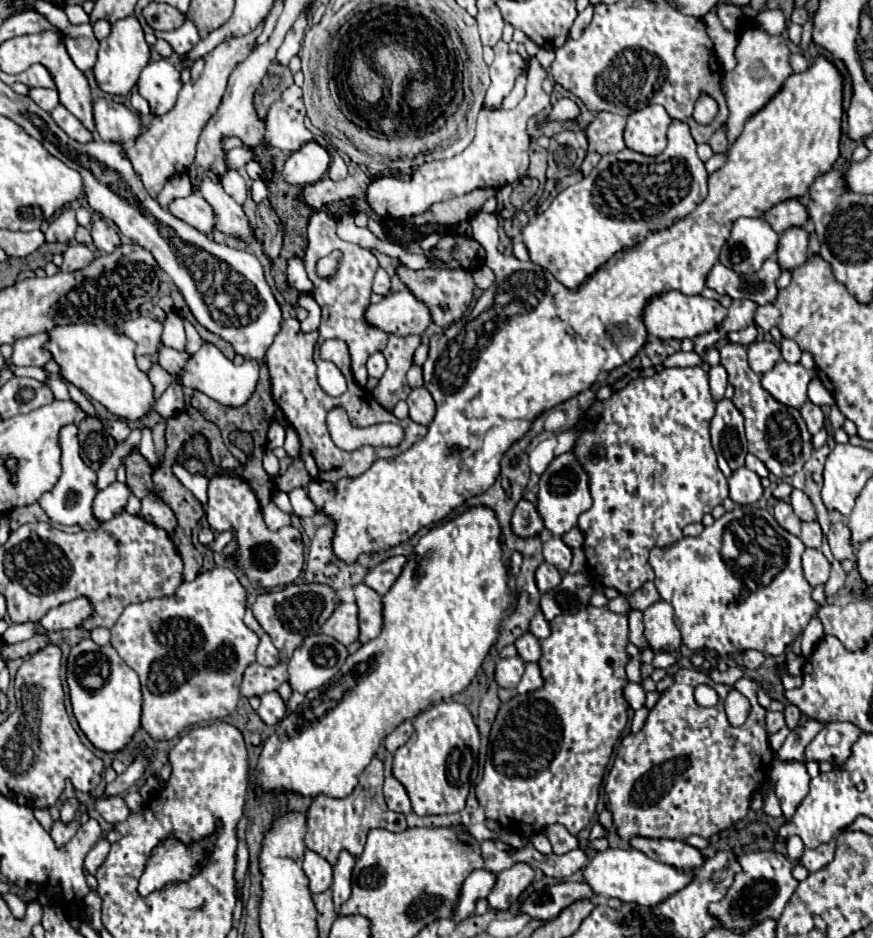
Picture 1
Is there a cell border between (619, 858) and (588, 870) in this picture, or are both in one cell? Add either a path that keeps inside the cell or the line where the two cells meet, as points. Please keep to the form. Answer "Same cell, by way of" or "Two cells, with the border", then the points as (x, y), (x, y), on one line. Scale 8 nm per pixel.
Same cell, by way of (591, 873)

